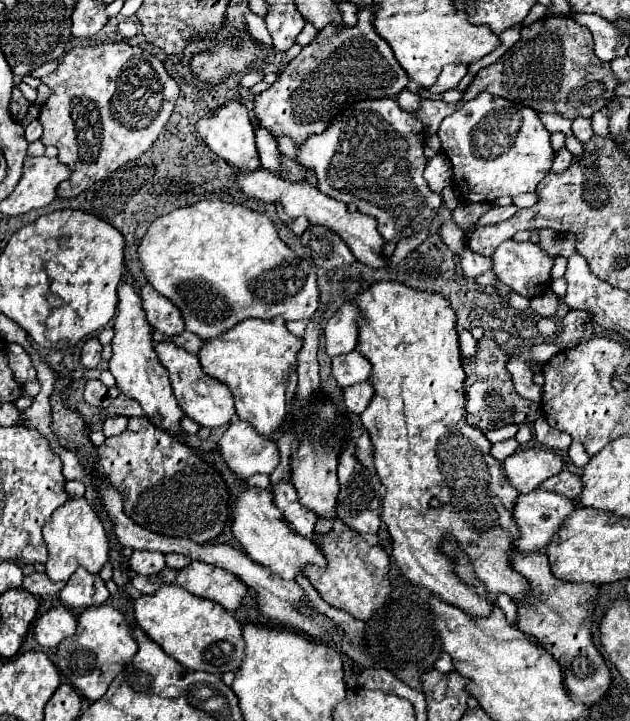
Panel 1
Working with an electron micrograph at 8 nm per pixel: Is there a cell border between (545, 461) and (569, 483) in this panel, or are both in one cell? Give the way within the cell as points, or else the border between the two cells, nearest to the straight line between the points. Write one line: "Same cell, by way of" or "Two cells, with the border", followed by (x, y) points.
Two cells, with the border (539, 488), (540, 483), (543, 483), (546, 479), (549, 479), (550, 477), (557, 475), (558, 473), (560, 473), (560, 471), (563, 471), (565, 469)

